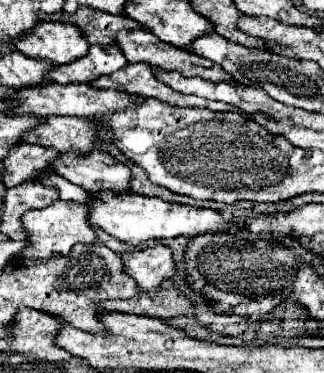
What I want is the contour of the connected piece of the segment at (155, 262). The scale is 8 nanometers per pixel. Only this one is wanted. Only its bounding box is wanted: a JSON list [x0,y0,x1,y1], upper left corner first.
[121,244,175,292]

